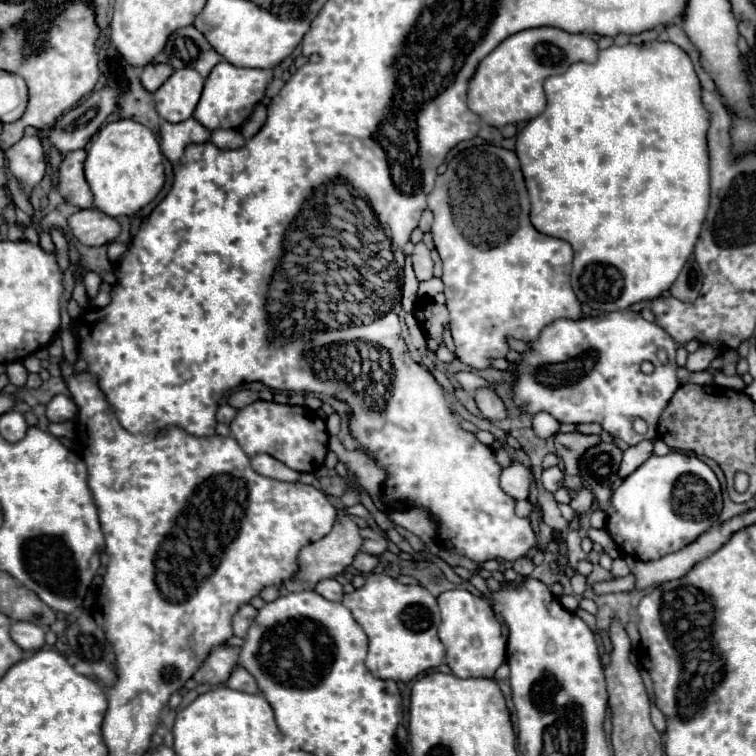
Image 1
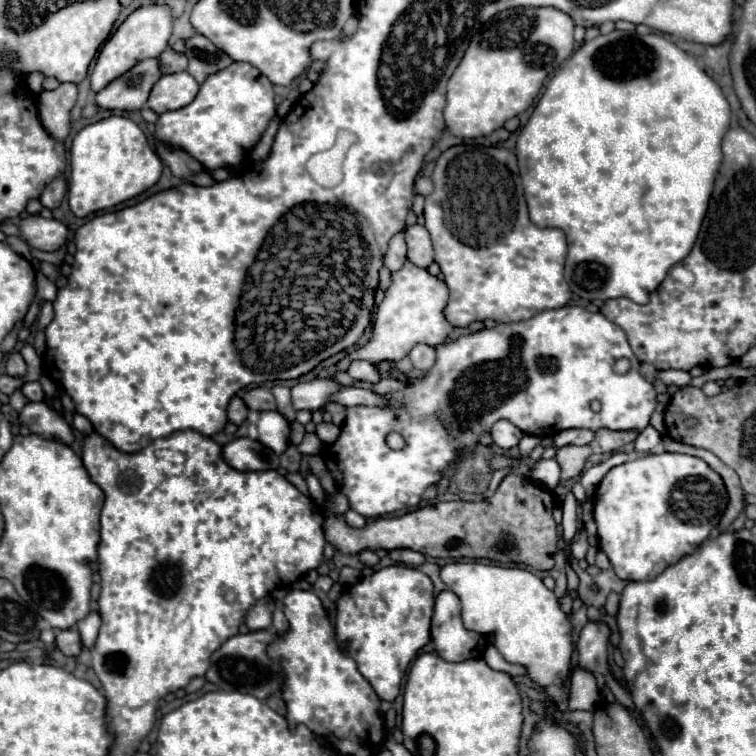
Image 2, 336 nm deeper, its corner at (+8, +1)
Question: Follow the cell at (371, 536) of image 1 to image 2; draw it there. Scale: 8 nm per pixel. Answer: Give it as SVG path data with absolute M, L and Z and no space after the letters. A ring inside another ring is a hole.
M392 550L392 552L390 552L390 558L392 558L394 562L408 564L408 566L420 566L420 564L426 562L424 554L414 552L414 550Z

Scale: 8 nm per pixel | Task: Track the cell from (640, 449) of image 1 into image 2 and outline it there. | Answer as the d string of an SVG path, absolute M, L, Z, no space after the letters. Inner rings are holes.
M648 426L644 428L644 432L638 434L638 438L634 440L634 450L636 452L652 452L658 448L658 444L662 442L662 434L654 428L654 426Z

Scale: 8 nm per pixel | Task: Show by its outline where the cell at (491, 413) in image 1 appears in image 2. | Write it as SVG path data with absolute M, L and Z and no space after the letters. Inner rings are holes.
M498 420L490 434L494 438L494 444L500 448L514 448L514 446L518 446L520 438L524 436L524 432L520 428L516 428L514 424L510 424L508 420Z

